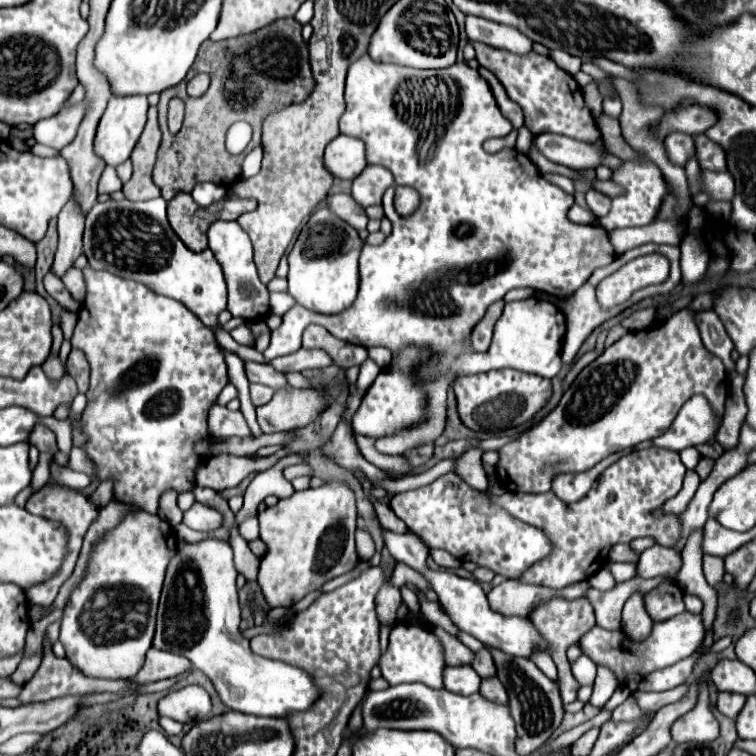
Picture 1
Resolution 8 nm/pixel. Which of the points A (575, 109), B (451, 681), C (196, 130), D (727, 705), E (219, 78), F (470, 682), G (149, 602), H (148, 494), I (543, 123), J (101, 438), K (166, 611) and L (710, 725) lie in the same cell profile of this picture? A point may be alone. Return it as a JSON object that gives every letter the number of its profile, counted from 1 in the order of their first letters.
{"A":1,"B":2,"C":3,"D":4,"E":3,"F":2,"G":5,"H":6,"I":1,"J":6,"K":7,"L":8}

